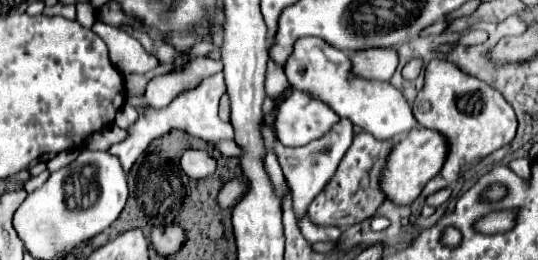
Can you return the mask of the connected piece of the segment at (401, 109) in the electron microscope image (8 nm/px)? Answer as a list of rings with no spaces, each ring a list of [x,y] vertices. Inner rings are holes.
[[[320,37],[296,39],[292,55],[286,59],[284,73],[294,89],[308,91],[314,97],[326,101],[340,117],[348,117],[354,125],[362,127],[370,135],[376,135],[376,139],[380,141],[398,139],[418,125],[412,115],[410,103],[404,99],[404,95],[400,95],[400,91],[396,91],[396,87],[392,87],[390,83],[354,79],[350,75],[348,53],[328,45]]]

